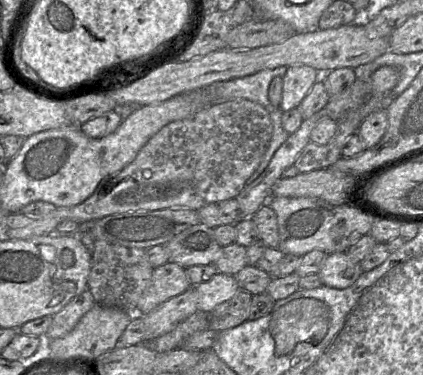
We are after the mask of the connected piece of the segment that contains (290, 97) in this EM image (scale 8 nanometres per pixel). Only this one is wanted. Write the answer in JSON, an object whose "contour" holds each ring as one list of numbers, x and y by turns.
{"contour":[[307,65,289,66,282,77,282,99,278,105,279,109,285,112,298,107,321,75,317,70]]}

